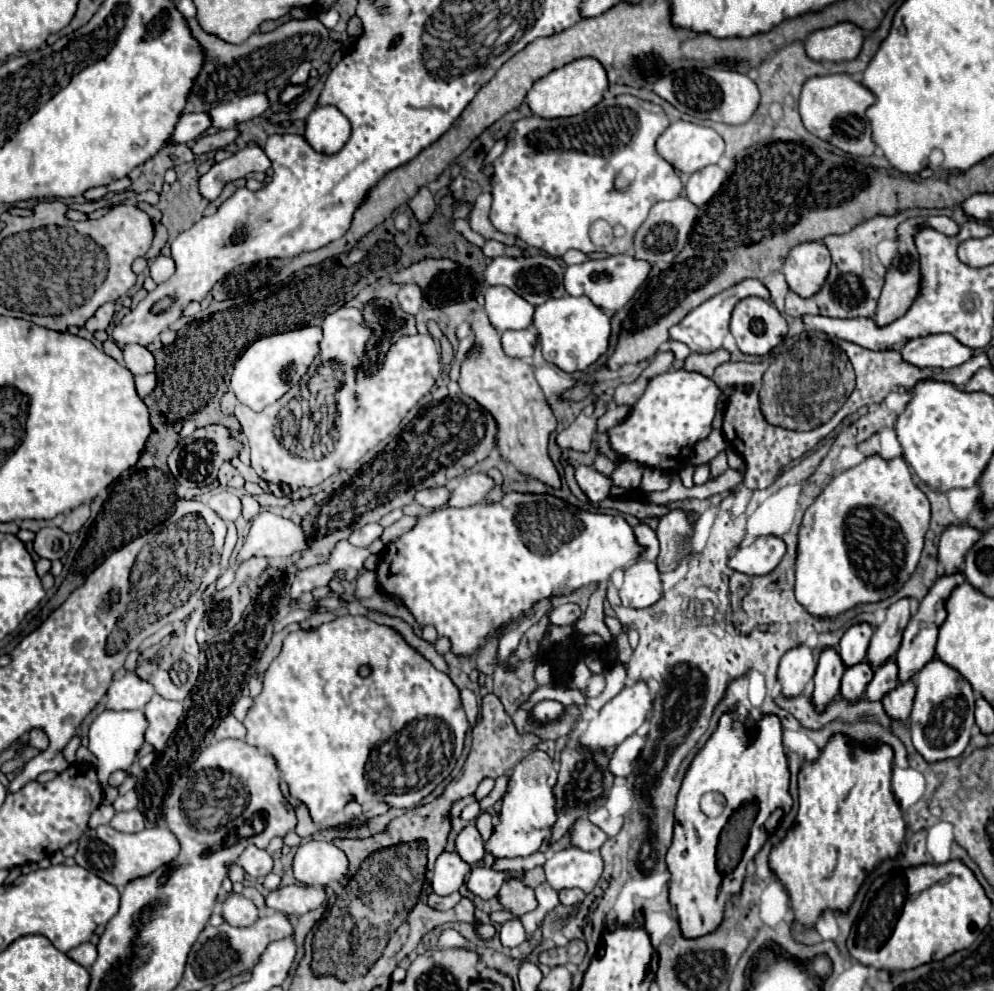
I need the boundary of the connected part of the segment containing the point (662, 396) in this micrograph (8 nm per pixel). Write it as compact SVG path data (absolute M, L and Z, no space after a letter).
M669 370L649 380L645 394L633 406L631 414L611 430L609 444L617 452L619 460L633 460L641 466L677 474L687 464L693 446L711 434L711 422L715 418L719 400L717 384L699 374L687 370Z

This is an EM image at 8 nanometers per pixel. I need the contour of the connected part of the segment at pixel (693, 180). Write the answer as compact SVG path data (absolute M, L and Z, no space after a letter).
M707 166L695 174L691 174L685 190L687 190L687 198L695 204L695 206L703 206L711 200L711 196L715 196L715 192L721 188L723 180L725 180L725 170L721 170L719 166Z

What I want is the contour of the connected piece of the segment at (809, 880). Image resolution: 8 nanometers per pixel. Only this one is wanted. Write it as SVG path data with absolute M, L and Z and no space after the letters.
M835 736L821 750L815 764L803 764L799 772L799 812L797 824L787 832L787 838L771 850L769 866L785 886L795 922L803 928L815 928L815 922L825 910L847 912L855 902L857 890L863 886L865 876L873 872L883 860L895 858L905 840L905 820L899 804L891 792L891 760L889 746L863 750L849 744L843 736Z

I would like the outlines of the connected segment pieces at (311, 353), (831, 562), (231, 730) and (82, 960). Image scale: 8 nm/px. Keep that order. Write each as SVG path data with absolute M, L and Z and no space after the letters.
M303 326L255 340L235 362L231 374L231 390L235 392L237 400L255 412L263 412L267 406L277 402L307 374L309 366L319 354L321 338L323 330L319 326Z
M871 456L867 462L839 472L827 488L815 498L813 508L805 510L799 528L797 546L797 602L815 618L837 618L841 612L857 604L877 604L897 594L917 570L925 534L931 522L931 504L927 496L913 484L909 466L903 458L885 462L881 456Z
M227 716L227 720L223 720L223 724L219 724L219 728L215 730L215 738L217 740L223 740L223 738L239 738L243 740L247 734L245 726L235 720L235 716Z
M85 942L85 944L77 946L77 948L71 948L71 950L67 952L67 956L73 958L75 962L79 962L79 964L85 966L85 968L91 968L93 962L97 960L97 948L95 948L91 942Z

